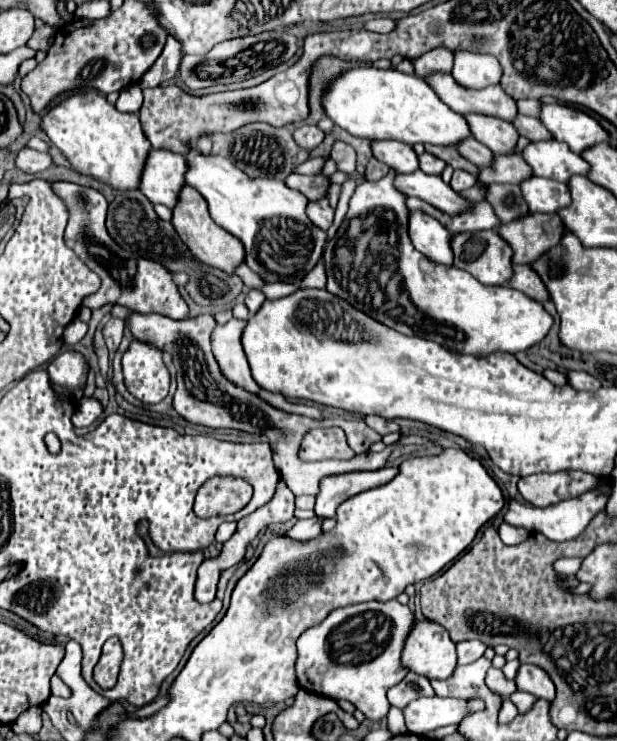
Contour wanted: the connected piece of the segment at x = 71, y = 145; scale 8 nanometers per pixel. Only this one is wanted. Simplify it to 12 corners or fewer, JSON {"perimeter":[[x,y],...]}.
{"perimeter":[[101,92],[65,98],[39,128],[81,174],[139,186],[151,144]]}

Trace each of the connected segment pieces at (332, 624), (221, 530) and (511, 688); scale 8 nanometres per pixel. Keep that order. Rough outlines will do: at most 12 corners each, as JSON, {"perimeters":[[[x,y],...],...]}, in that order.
{"perimeters":[[[333,610],[297,640],[303,690],[369,720],[407,676],[413,612]],[[223,522],[215,539],[224,543],[236,531],[236,522]],[[489,668],[485,682],[503,700],[517,690],[515,682],[497,668]]]}

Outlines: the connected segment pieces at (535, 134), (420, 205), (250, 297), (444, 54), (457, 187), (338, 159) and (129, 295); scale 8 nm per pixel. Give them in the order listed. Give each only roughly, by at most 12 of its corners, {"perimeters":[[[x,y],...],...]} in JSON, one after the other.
{"perimeters":[[[515,116],[513,126],[529,140],[553,138],[531,116]],[[407,198],[409,208],[437,218],[451,234],[497,228],[501,222],[487,200],[449,216],[435,206]],[[251,290],[245,298],[249,314],[253,316],[265,296],[261,290]],[[433,48],[411,60],[417,76],[449,72],[453,52]],[[455,170],[449,184],[455,192],[471,188],[477,176]],[[335,142],[331,160],[337,170],[355,172],[355,150],[345,142]],[[55,182],[65,244],[101,278],[83,300],[183,320],[173,274],[115,244],[107,200]]]}

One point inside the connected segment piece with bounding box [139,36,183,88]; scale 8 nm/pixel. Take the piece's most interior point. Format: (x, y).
(167, 65)

